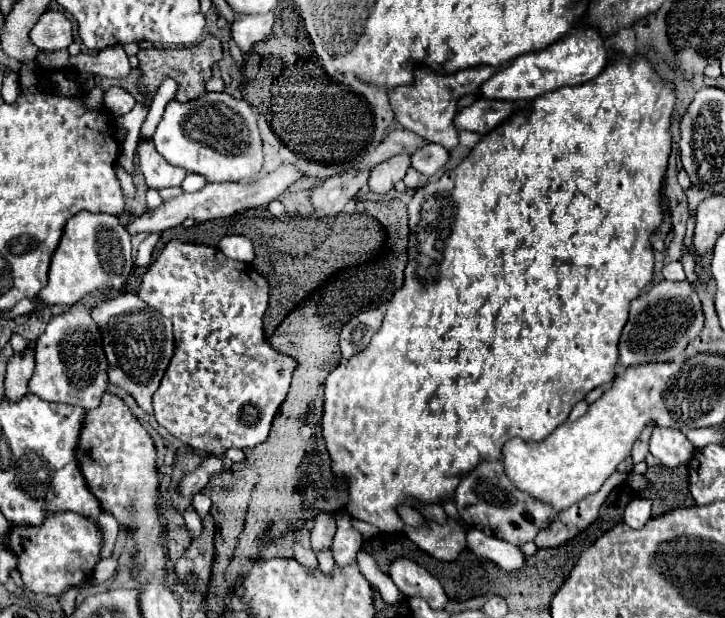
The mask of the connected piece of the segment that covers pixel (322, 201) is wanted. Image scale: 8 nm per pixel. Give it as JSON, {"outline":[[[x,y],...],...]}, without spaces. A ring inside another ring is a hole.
{"outline":[[[348,172],[344,176],[334,176],[310,192],[310,202],[320,216],[334,216],[344,210],[360,188],[366,184],[370,172]]]}

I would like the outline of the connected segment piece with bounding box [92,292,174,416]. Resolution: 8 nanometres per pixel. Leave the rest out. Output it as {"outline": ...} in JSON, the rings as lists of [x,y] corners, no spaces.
{"outline":[[[130,292],[94,308],[92,318],[98,322],[104,336],[110,382],[130,394],[148,416],[154,416],[152,396],[160,388],[160,380],[174,354],[172,324],[162,314],[156,314],[156,310],[148,310],[148,306],[144,306],[144,302]]]}

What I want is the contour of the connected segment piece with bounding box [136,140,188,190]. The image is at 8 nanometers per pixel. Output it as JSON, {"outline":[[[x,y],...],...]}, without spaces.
{"outline":[[[140,140],[136,154],[138,154],[138,166],[140,172],[146,178],[146,184],[150,188],[162,190],[168,186],[180,186],[182,180],[186,178],[186,170],[182,170],[180,166],[172,166],[168,164],[152,144],[148,144],[150,140]]]}

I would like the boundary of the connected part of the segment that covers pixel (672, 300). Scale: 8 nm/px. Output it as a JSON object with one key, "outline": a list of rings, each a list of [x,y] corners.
{"outline":[[[684,282],[654,284],[646,296],[638,296],[630,306],[630,318],[620,336],[620,364],[640,366],[650,362],[672,362],[682,358],[684,348],[702,330],[704,316],[696,290]]]}

